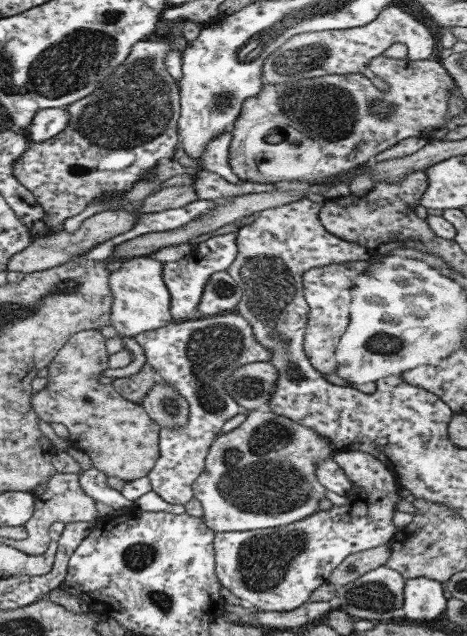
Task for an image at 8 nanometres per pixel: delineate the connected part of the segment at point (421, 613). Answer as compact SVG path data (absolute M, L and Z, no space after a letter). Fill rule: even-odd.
M431 578L407 579L404 586L404 618L409 620L433 620L443 614L448 599L441 582Z

